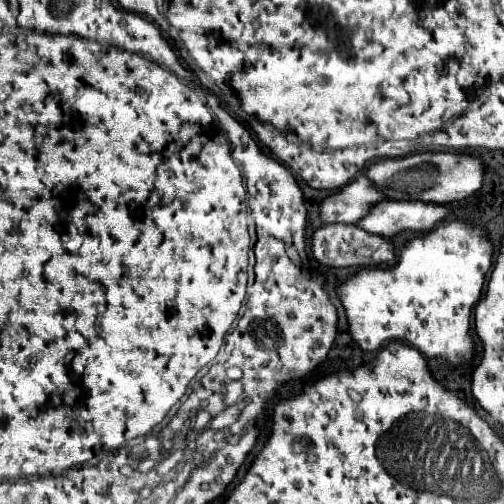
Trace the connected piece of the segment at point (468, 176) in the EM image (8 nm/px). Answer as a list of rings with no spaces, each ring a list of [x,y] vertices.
[[[415,153],[399,159],[375,161],[369,165],[365,175],[377,189],[387,193],[387,199],[429,201],[435,205],[445,205],[479,191],[483,185],[483,173],[483,163],[477,157],[465,153]]]

